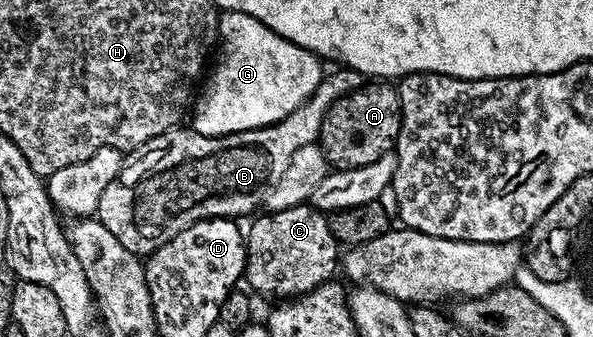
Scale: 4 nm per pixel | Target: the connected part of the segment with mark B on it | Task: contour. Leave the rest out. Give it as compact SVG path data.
M339 70L333 75L332 72L325 74L311 99L307 99L282 121L271 123L269 127L206 137L187 126L180 125L154 137L131 156L133 159L129 158L125 162L120 168L120 177L110 181L110 185L106 185L106 193L102 193L98 201L95 218L106 229L110 229L130 253L147 257L153 255L162 245L166 245L166 241L178 237L182 229L190 229L190 225L203 219L227 219L248 214L251 216L257 210L255 207L259 203L261 206L272 192L272 188L278 185L282 173L286 173L286 169L291 165L294 153L298 153L302 145L310 145L319 140L324 119L330 108L336 104L336 100L365 86L365 76L359 75L357 71Z

